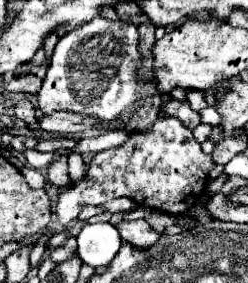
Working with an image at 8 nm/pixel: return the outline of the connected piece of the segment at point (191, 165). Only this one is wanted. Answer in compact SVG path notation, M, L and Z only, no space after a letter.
M159 115L151 129L129 133L129 139L121 147L95 153L87 163L83 181L77 181L75 187L59 197L55 213L59 221L67 225L77 217L81 205L101 205L109 199L125 195L137 205L171 215L185 215L205 193L209 171L213 167L215 161L203 153L189 127L185 127L175 117Z

